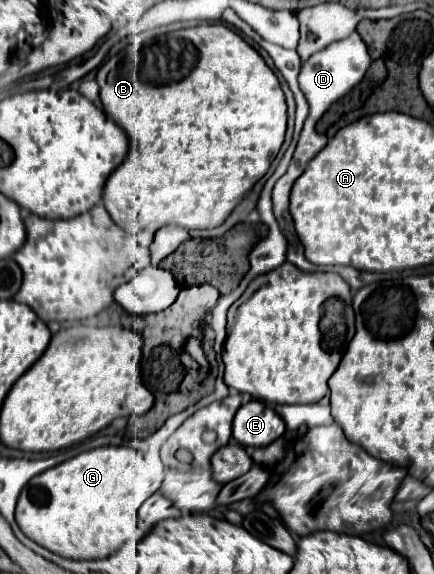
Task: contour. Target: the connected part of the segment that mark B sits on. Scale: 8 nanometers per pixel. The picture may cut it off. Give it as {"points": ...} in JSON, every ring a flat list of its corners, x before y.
{"points":[[203,24,197,28,169,32,169,34,157,36,157,38,151,38,151,40,143,40,143,36,137,36,137,38,133,38,133,42,135,42,135,46,129,46,125,52,119,52,117,56,109,58,97,70,97,84,101,88,99,96,101,96,103,110,111,116,111,120,115,124,119,124,129,134,131,142,135,142,135,146,137,146,137,150,129,150,127,160,109,176,105,190,103,190,103,204,117,226,121,226,127,234,135,236,141,246,149,246,155,230,165,224,177,224,187,230,215,228,231,214,231,210,241,202,243,194,247,190,251,190,259,178,263,178,263,174,269,170,273,158,277,156,277,152,283,144,283,138,285,138,285,128,287,128,287,104,285,104,285,96,283,96,277,76,265,64,261,54,257,50,253,50,239,34,235,34,233,30,229,30,223,24]]}

